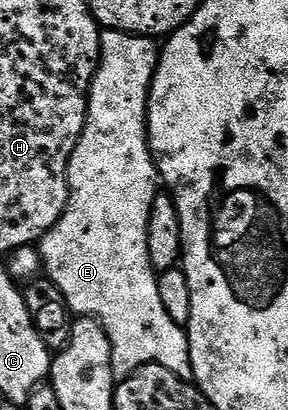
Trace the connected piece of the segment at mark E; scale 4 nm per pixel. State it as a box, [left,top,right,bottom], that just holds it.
[37,30,192,379]

